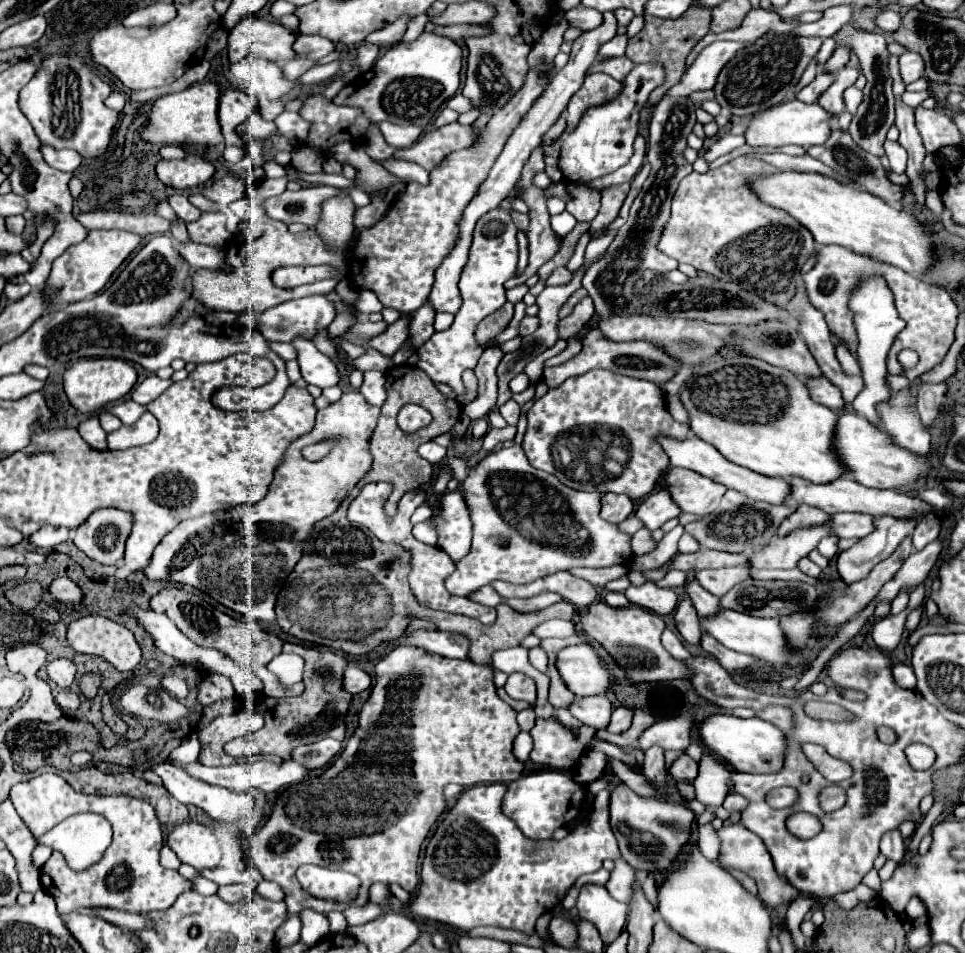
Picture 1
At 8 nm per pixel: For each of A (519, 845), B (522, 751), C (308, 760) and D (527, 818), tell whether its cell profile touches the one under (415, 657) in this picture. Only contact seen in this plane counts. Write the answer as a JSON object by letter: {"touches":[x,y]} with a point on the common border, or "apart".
{"A":{"touches":[486,783]},"B":{"touches":[512,749]},"C":{"touches":[336,756]},"D":{"touches":[515,779]}}

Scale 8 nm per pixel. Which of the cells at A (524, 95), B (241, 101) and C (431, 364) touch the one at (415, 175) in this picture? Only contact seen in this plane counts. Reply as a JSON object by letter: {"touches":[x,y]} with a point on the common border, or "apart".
{"A":{"touches":[420,183]},"B":"apart","C":"apart"}

